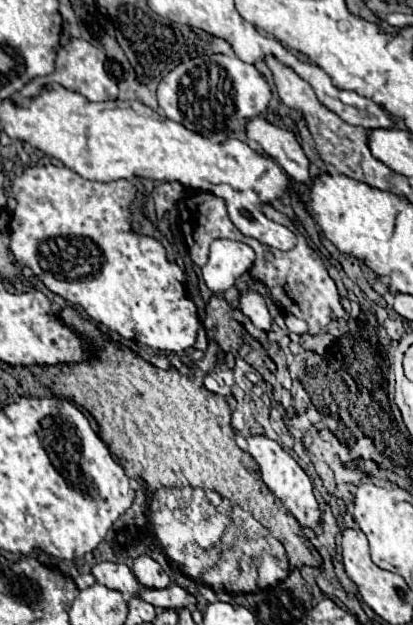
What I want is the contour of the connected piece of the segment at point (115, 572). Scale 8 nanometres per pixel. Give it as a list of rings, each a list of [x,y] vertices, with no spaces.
[[[101,562],[97,564],[91,574],[95,576],[95,580],[111,590],[117,590],[121,594],[131,594],[137,596],[139,592],[139,582],[135,578],[135,574],[125,566],[125,564],[115,564],[115,562]]]

